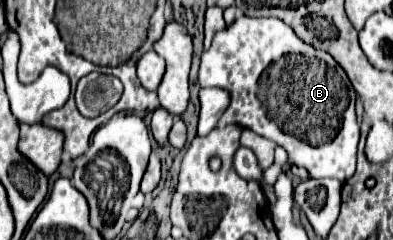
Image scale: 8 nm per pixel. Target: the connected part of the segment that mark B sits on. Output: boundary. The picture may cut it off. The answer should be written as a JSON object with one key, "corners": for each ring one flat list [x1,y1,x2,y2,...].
{"corners":[[238,17,226,31,216,33,212,47,204,51,198,83,200,87,222,87,232,95,230,107,220,117,218,127,236,123,256,131,266,139,276,141,288,151,290,161,298,167,306,167,314,179,334,177,346,181,354,175,356,147,360,137,360,127,354,111,356,91,352,89,352,83,348,81,344,69,340,69,330,53,318,51,312,45,300,41,300,37,296,37,292,27,288,27,284,21]]}

